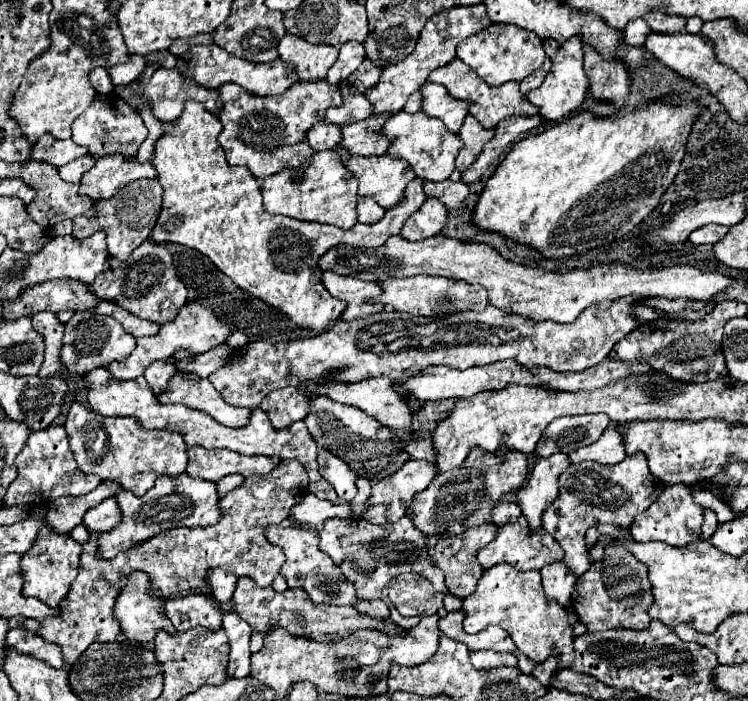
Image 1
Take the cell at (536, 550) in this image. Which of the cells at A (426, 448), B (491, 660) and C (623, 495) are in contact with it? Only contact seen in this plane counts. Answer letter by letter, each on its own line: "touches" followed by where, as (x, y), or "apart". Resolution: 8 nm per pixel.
A: apart
B: apart
C: touches (555, 540)

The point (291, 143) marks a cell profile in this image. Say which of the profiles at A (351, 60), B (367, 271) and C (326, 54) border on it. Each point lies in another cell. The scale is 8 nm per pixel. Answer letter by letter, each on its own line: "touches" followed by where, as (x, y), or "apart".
A: touches (330, 82)
B: apart
C: touches (311, 79)

